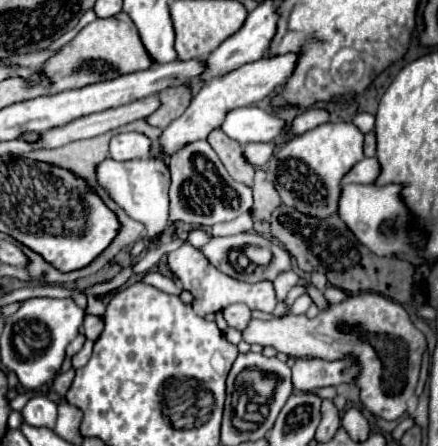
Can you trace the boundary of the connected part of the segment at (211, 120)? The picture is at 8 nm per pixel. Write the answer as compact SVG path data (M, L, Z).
M288 52L288 54L264 54L264 58L256 62L248 62L248 66L240 66L236 70L230 70L228 74L220 74L220 78L212 78L212 82L206 82L202 90L192 98L186 112L170 122L158 142L158 148L164 154L174 154L184 144L206 138L214 128L218 128L226 116L228 110L240 108L240 106L252 106L266 98L268 94L276 92L280 86L288 82L288 78L294 74L300 54Z

